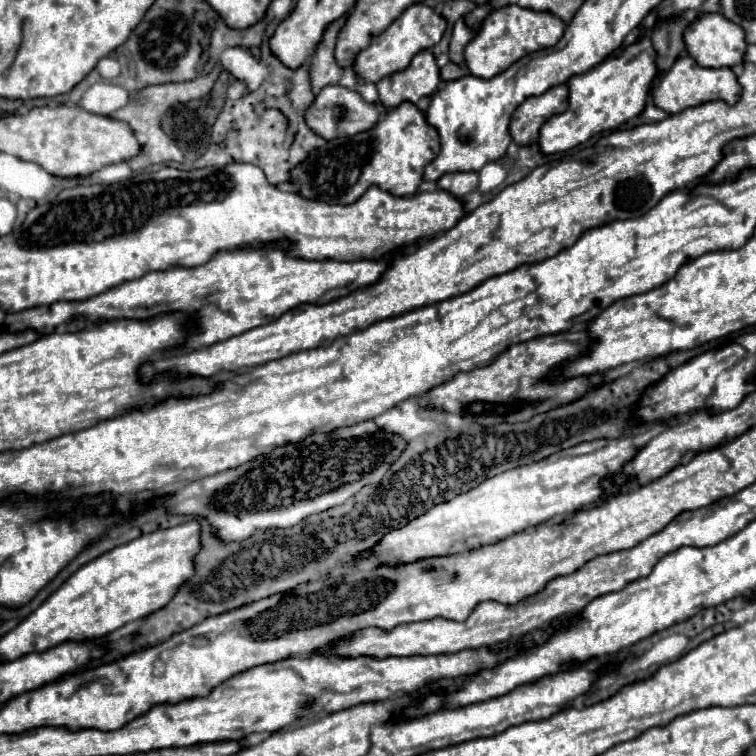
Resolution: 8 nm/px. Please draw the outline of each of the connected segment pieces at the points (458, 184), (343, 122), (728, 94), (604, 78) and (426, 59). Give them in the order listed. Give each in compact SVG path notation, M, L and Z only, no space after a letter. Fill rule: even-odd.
M450 172L450 174L444 174L436 182L436 186L440 190L446 190L448 194L460 198L478 188L478 174L476 172Z
M326 86L326 88L322 88L320 94L310 104L310 108L306 108L308 128L325 140L334 138L334 134L338 134L338 132L346 134L346 136L354 136L358 132L370 130L378 122L378 118L380 118L380 114L378 114L374 104L364 102L358 92L352 92L344 86ZM340 110L344 110L344 112L340 114Z
M684 56L672 64L668 74L658 84L658 88L654 88L652 98L658 108L666 110L668 114L678 114L686 108L700 106L700 104L712 102L712 100L724 100L728 104L736 104L740 100L740 92L742 92L742 88L738 84L732 68L702 68L696 64L694 58Z
M642 38L634 44L624 48L620 56L612 56L592 68L590 72L584 72L582 76L572 76L568 80L570 86L570 106L564 114L552 116L542 128L538 136L538 146L542 154L558 154L566 152L580 142L586 142L588 138L614 130L626 120L638 116L644 110L648 88L652 78L656 76L656 64L654 64L654 48L650 38Z
M422 50L412 58L408 68L384 76L378 82L380 102L386 108L396 108L404 100L416 104L420 98L432 96L438 84L440 84L440 68L434 60L434 54L430 50Z

